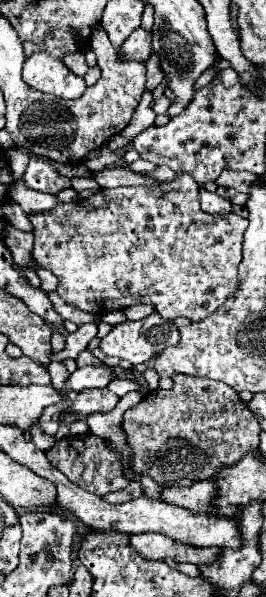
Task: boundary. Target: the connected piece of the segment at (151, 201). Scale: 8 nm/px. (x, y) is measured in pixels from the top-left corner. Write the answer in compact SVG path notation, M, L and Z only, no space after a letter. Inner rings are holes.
M178 174L174 182L166 182L162 184L162 188L114 188L114 190L98 190L96 194L84 198L84 200L76 200L70 204L58 204L54 210L38 214L38 216L30 216L30 222L34 224L34 250L32 250L32 258L36 260L38 266L50 270L60 286L58 286L58 294L64 298L66 304L72 304L84 312L92 312L92 314L106 314L112 310L124 310L132 304L138 302L150 302L154 304L156 312L166 318L166 320L174 320L178 316L186 316L192 322L204 320L206 316L210 316L212 312L216 312L226 298L238 288L238 264L242 260L242 240L244 240L244 230L248 226L248 220L238 216L238 214L230 214L226 218L220 216L210 216L206 212L200 210L200 202L198 202L198 184L188 176L188 174Z

